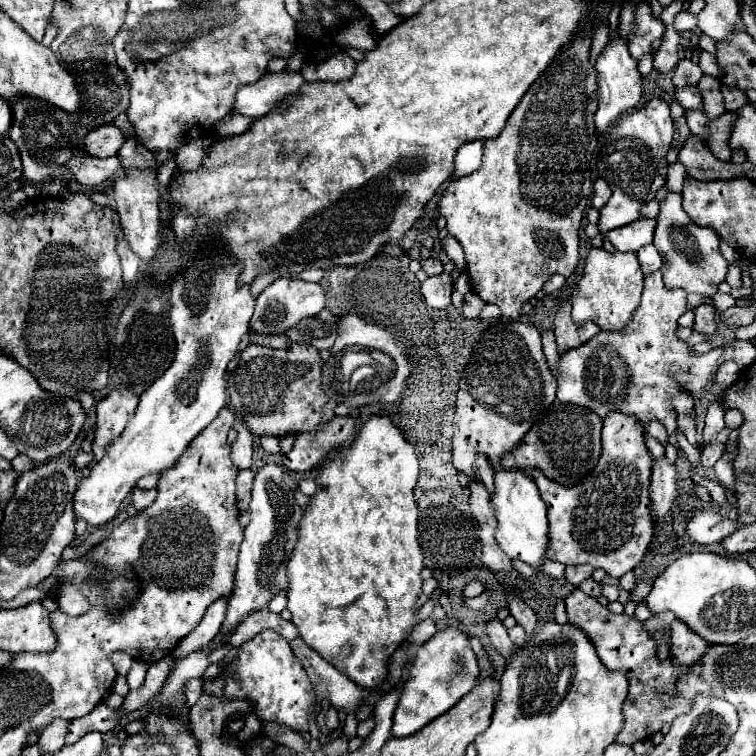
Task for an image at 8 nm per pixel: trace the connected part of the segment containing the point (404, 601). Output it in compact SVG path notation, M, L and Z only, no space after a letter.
M373 415L370 421L366 421L358 433L358 437L354 439L354 443L350 447L342 447L334 457L330 457L322 469L316 475L316 483L318 483L318 493L312 497L310 507L304 511L304 517L300 521L298 527L298 541L294 545L294 551L290 555L290 561L286 565L288 569L288 583L290 583L290 591L286 593L288 597L288 609L292 613L292 623L296 625L300 639L314 649L320 657L324 657L326 661L330 661L332 665L336 665L346 677L350 677L356 685L364 687L364 689L378 689L382 685L382 681L386 681L386 665L392 657L392 653L408 639L414 623L416 623L416 601L422 593L422 553L420 553L420 543L418 543L418 515L420 509L416 505L414 499L414 489L418 483L418 475L420 475L420 459L416 455L416 447L412 443L406 441L404 433L392 423L388 416Z

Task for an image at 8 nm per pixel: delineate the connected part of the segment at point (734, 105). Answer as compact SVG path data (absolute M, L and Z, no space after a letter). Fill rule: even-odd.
M722 85L722 95L724 95L724 105L726 105L726 111L734 111L734 109L740 109L748 103L746 95L740 91L740 89L730 89L728 85Z

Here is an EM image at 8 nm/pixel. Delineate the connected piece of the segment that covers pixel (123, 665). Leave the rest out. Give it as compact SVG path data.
M118 651L118 653L112 653L112 655L110 655L110 661L112 661L112 665L116 667L116 671L118 671L120 675L128 675L128 671L132 669L134 657L128 655L128 653Z

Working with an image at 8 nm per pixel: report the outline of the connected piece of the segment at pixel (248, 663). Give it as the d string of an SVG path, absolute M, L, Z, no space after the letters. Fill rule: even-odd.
M270 629L242 643L236 659L228 663L222 675L204 681L202 691L222 701L244 699L252 703L254 715L262 725L276 723L296 733L308 731L308 713L316 703L316 693L310 685L310 679L306 677L306 671L302 669L302 663L294 657L288 641Z

